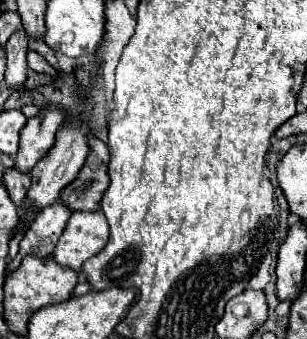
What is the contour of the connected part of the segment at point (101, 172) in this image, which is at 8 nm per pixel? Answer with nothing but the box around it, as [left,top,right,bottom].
[59,138,111,212]

